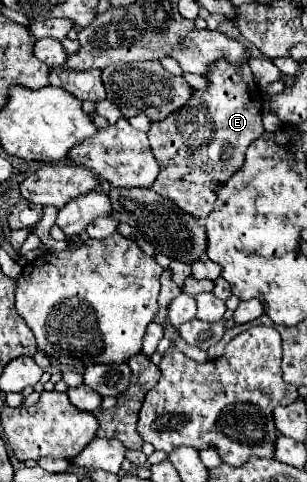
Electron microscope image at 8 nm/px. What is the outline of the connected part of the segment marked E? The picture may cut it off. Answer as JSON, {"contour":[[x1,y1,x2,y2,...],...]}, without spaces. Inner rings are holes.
{"contour":[[218,61,206,77,210,79,208,91,196,91,184,107,164,121,152,123,148,131,152,153,160,165,152,189,196,219,208,217,214,209,218,185,240,169,248,145,264,133,262,97,248,65,236,69,226,61]]}

